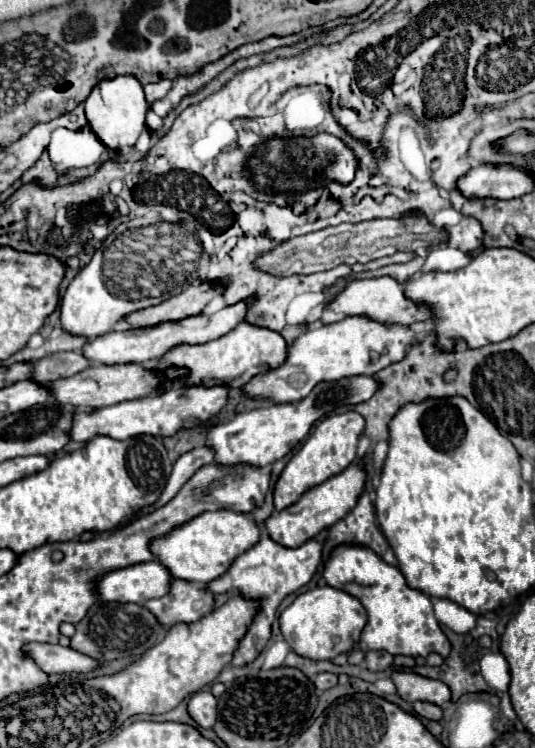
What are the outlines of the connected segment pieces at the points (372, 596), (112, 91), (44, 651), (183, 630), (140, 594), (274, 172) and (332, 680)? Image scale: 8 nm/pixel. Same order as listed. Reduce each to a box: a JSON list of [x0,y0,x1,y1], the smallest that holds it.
[[324,546,450,658],[84,74,150,150],[26,644,102,674],[84,594,260,728],[98,562,172,602],[250,134,356,194],[314,672,338,690]]

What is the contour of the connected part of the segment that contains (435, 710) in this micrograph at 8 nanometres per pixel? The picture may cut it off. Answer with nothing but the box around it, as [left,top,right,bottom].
[414,702,442,722]

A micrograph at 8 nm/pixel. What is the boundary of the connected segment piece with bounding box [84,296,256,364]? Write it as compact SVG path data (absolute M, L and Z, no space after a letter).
M254 296L240 300L232 306L224 306L222 310L218 310L212 316L206 314L196 314L196 316L188 316L176 322L162 322L156 326L148 326L148 328L134 328L128 332L108 332L104 336L98 336L96 340L90 340L84 346L84 354L86 358L90 358L92 362L100 362L100 364L126 364L126 362L136 362L136 364L144 364L148 360L162 360L172 348L182 346L182 344L204 344L210 340L216 340L220 336L224 336L226 332L230 332L232 328L236 328L236 324L240 324L242 320L246 320L248 308L254 304Z

